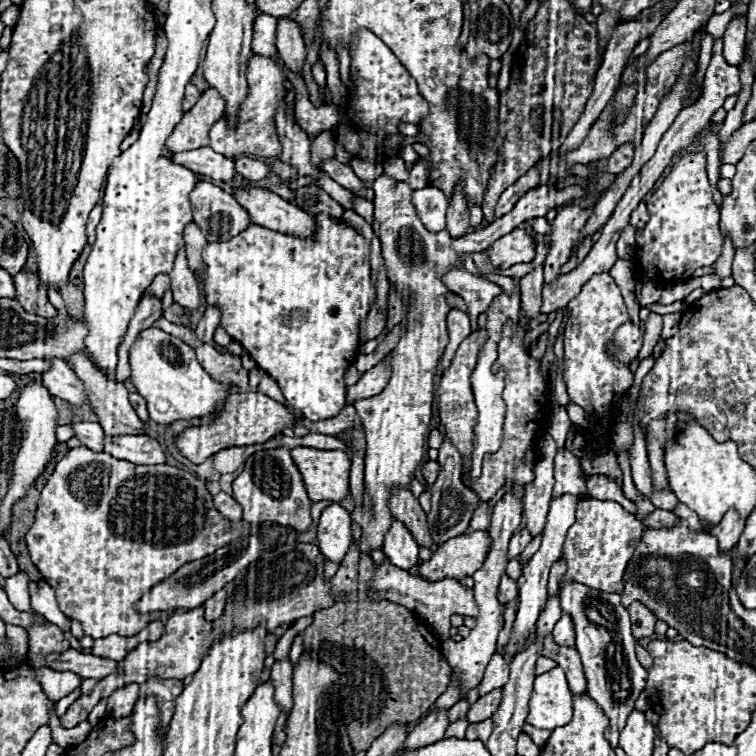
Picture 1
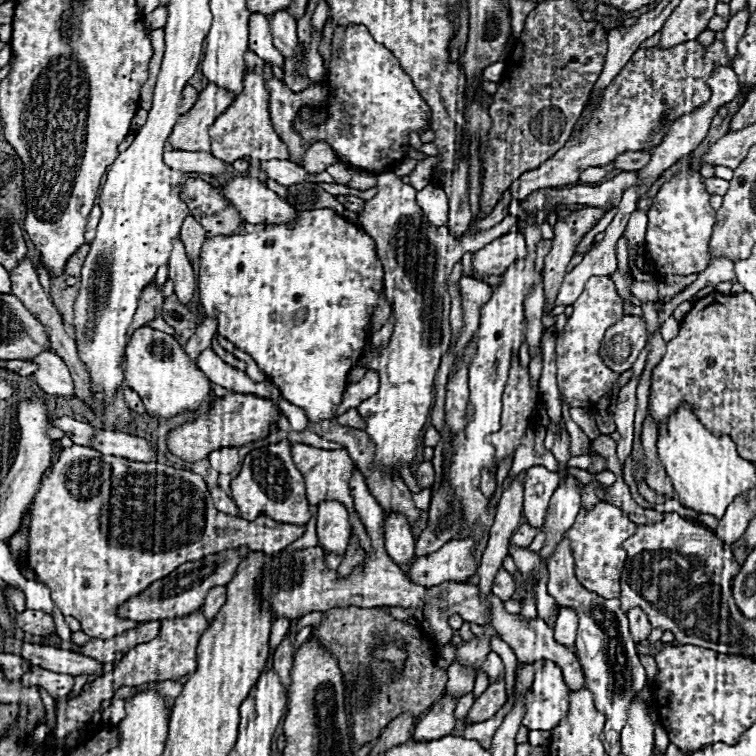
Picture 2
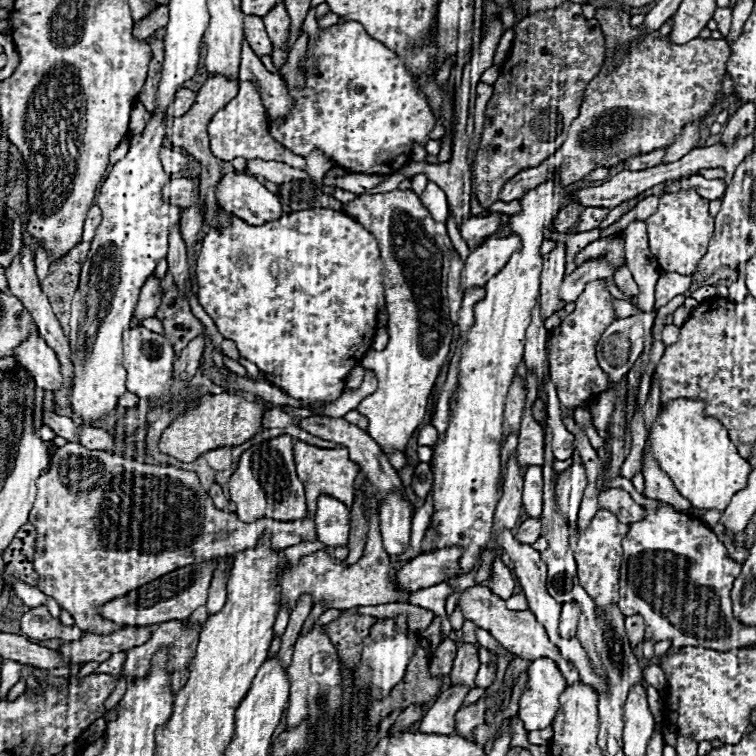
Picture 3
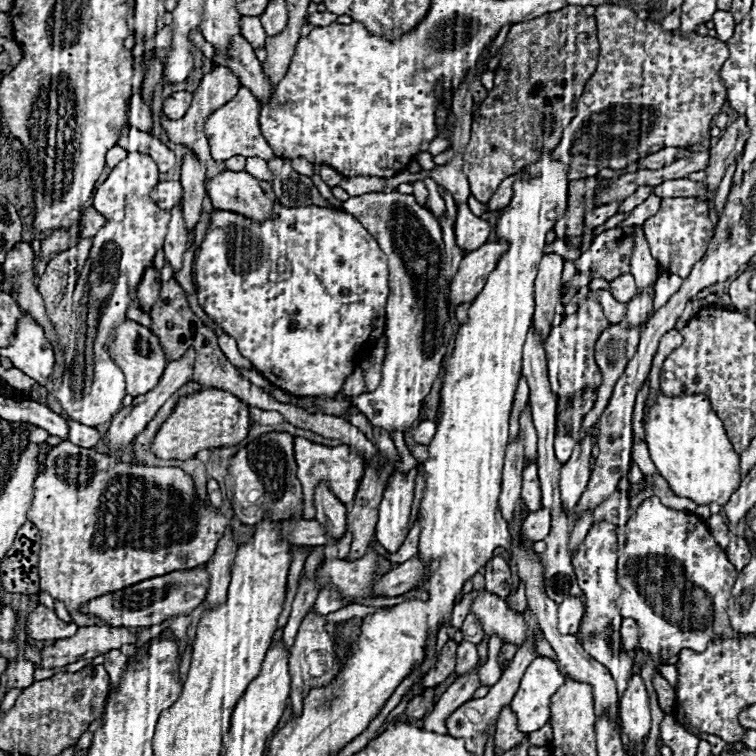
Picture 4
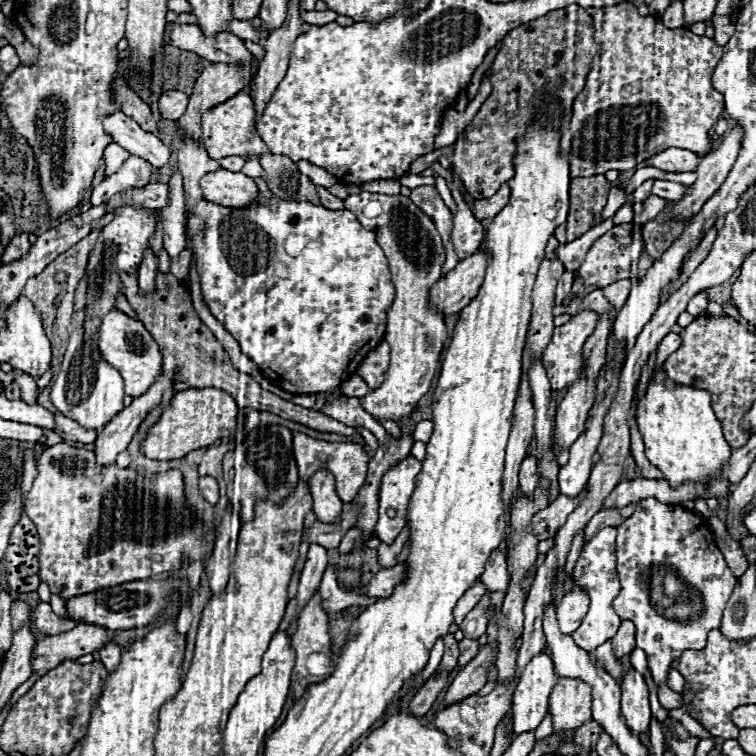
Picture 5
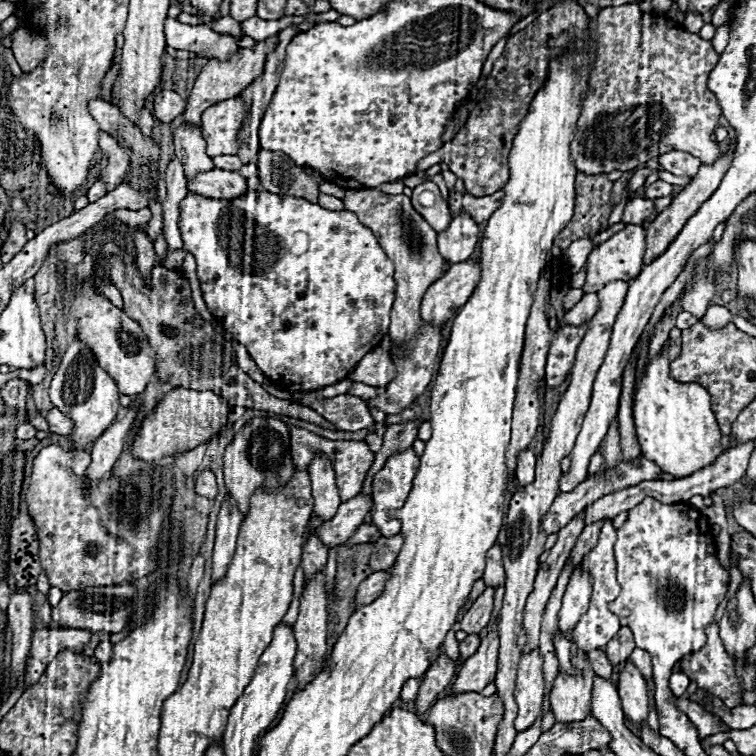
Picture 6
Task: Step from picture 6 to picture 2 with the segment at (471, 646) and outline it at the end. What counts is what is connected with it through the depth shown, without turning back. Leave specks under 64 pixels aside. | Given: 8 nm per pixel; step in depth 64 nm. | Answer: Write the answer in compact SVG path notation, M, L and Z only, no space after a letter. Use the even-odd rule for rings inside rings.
M454 662L450 668L448 668L448 694L452 696L462 696L462 694L468 694L472 692L474 688L474 678L476 678L476 670L472 668L466 668L462 666L460 662Z

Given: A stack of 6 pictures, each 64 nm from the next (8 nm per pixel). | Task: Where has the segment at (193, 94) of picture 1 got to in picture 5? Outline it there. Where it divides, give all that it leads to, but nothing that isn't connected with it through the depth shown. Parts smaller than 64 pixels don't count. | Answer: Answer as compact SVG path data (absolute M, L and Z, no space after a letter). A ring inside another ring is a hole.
M168 90L158 98L158 110L166 120L178 120L188 104L188 96L176 90Z

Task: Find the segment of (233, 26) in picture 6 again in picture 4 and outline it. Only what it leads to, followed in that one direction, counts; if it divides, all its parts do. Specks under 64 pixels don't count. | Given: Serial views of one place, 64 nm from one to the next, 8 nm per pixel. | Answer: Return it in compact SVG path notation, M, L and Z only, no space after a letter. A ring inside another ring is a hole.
M244 16L238 22L238 26L240 26L240 36L244 36L252 44L252 48L260 48L260 46L266 44L266 32L264 32L264 28L260 24L260 18Z

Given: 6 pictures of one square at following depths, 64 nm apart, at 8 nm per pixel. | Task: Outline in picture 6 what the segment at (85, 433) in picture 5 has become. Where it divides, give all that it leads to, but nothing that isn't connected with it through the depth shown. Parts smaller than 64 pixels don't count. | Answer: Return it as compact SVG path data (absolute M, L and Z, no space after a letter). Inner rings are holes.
M58 408L46 410L46 412L44 412L44 416L46 416L46 422L48 422L50 432L60 434L60 436L70 434L70 430L72 430L72 420L68 420L68 418L58 410Z

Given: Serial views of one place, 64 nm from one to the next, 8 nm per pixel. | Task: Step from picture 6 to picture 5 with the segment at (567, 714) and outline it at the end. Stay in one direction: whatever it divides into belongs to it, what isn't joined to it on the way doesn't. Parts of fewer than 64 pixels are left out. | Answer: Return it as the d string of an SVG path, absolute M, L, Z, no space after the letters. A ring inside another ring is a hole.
M558 678L550 694L550 714L554 720L554 730L572 730L592 718L590 706L590 686L580 678Z

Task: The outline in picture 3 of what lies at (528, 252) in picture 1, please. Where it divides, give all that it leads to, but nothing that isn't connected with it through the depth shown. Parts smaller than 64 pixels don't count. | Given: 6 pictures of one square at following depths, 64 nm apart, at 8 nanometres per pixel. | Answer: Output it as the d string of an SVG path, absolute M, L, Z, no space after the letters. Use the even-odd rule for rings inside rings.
M516 236L488 238L466 258L458 290L464 294L468 288L482 288L508 262L508 256L516 252L516 248L520 248L520 238Z

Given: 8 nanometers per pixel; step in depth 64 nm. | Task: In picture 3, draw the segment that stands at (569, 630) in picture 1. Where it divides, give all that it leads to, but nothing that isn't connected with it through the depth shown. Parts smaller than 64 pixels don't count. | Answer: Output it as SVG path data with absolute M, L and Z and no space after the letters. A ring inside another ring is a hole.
M564 602L560 612L560 626L558 626L560 636L576 636L578 618L580 618L580 604Z

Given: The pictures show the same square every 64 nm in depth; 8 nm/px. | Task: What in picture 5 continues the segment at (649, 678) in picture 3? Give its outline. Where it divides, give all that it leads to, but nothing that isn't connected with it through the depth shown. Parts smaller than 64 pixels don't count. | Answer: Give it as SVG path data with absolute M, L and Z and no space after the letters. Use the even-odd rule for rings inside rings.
M662 686L658 690L658 698L660 698L662 708L666 708L666 710L672 710L672 708L680 708L682 706L682 696L680 694L674 694L668 686Z

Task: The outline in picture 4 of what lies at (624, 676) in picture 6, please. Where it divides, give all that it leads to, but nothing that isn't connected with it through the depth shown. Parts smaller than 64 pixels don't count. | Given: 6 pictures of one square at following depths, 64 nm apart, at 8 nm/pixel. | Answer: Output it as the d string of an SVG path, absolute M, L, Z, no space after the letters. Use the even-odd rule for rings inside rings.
M634 674L628 680L628 688L620 700L620 716L624 732L632 740L632 746L642 750L644 738L650 732L650 702L640 674Z

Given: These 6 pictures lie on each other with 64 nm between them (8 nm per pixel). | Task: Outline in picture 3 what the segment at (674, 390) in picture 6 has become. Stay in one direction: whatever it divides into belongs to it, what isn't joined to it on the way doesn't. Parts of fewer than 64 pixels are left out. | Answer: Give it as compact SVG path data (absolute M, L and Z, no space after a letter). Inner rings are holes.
M680 398L668 402L652 424L650 444L658 466L694 508L724 510L730 498L748 482L748 472L752 472L750 464L738 456L728 440L726 428L716 418L704 416L702 400Z

